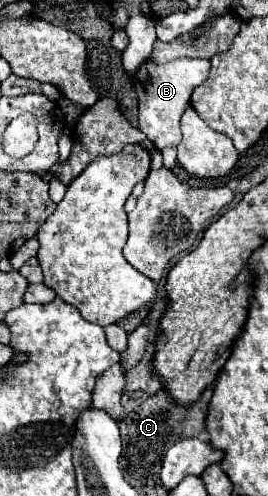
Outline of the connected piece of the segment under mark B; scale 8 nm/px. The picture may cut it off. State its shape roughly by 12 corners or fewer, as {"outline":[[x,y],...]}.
{"outline":[[207,59],[145,61],[133,83],[139,129],[157,149],[181,141],[181,115]]}

